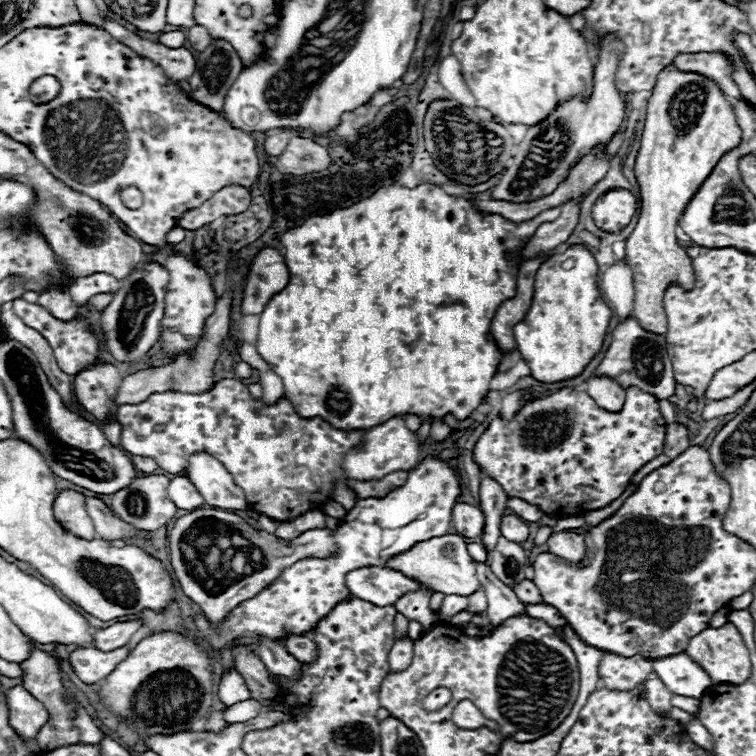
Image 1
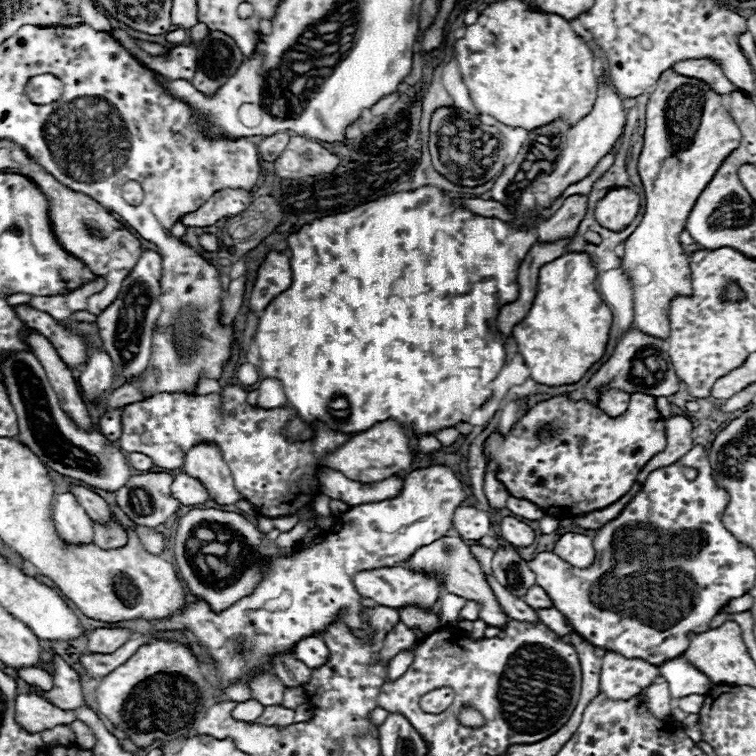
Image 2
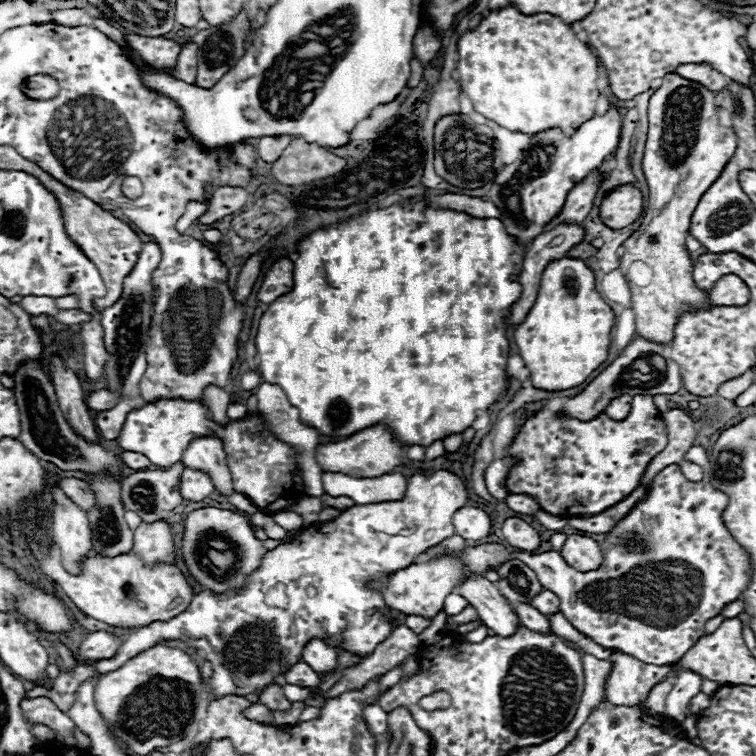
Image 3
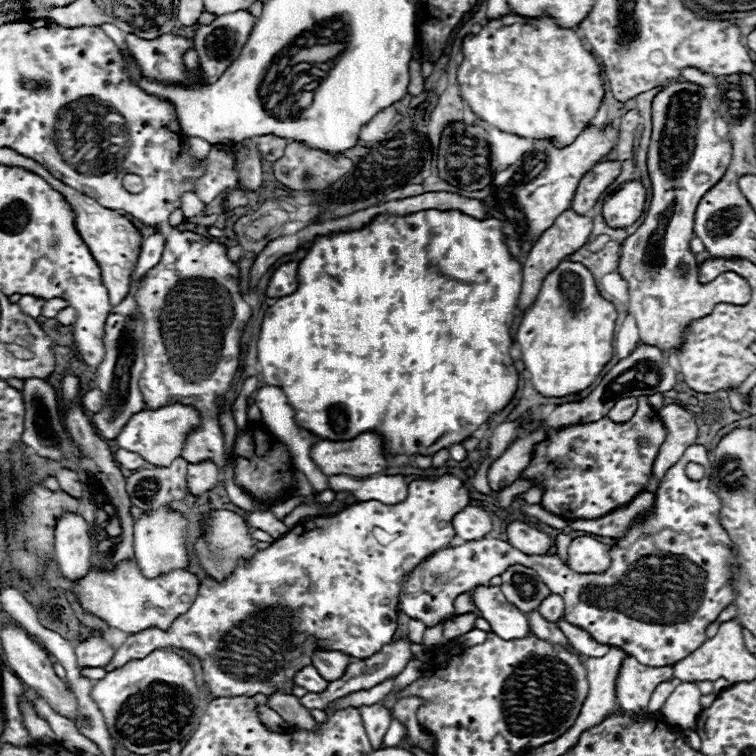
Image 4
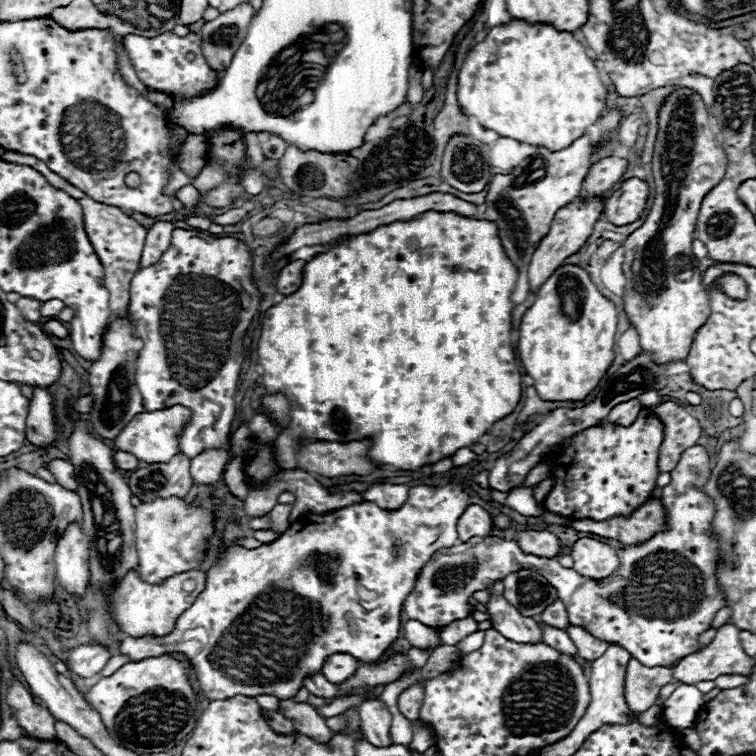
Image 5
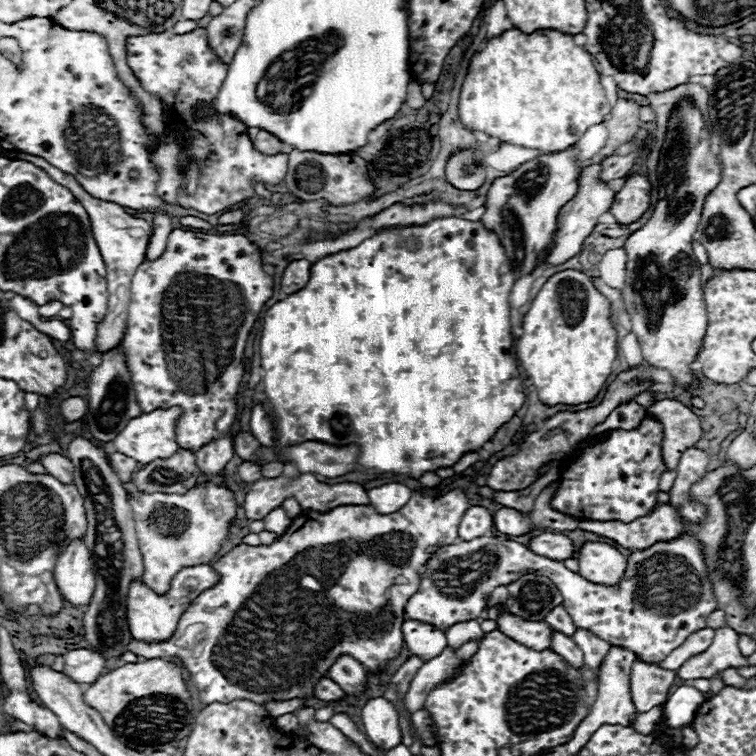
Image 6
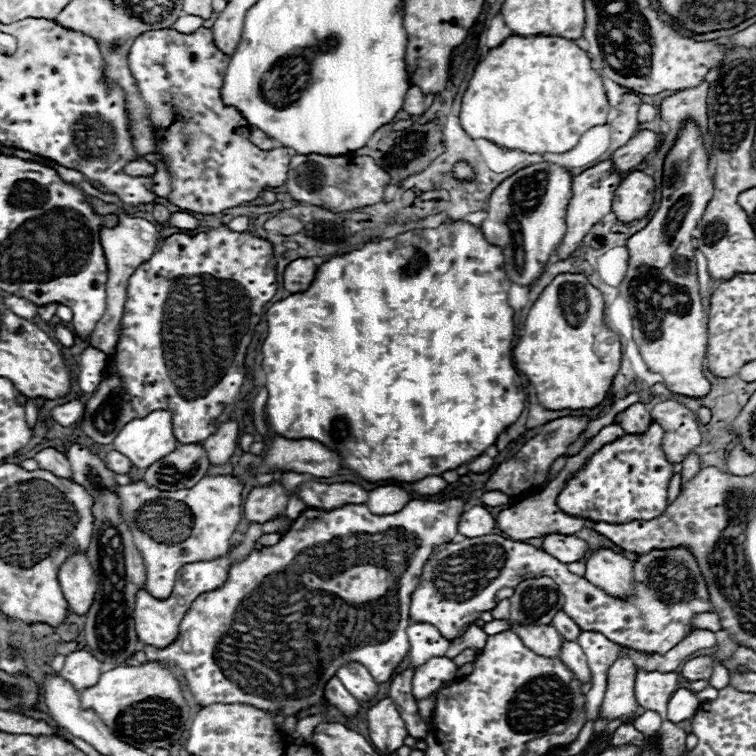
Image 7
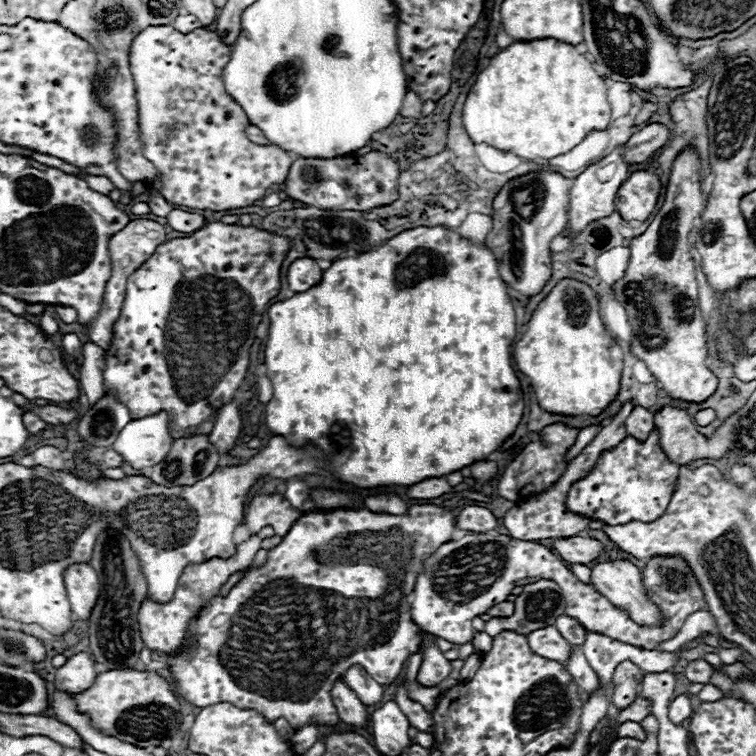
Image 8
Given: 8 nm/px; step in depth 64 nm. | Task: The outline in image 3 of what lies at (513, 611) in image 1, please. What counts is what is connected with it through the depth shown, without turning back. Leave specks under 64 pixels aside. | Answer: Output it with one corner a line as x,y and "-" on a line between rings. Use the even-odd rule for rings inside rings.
510,604
512,610
516,612
520,624
524,624
526,628
530,630
536,630
536,632
550,632
550,626
548,626
548,620
544,614
540,614
536,608
532,608
530,604

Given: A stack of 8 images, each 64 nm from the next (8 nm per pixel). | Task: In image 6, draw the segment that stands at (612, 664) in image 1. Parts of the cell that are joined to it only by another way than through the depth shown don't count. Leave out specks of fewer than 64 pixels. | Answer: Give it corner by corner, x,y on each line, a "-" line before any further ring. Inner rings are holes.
634,660
632,670
630,670
630,696
632,696
632,704
636,706
636,710
650,710
652,706
662,706
668,698
668,690
674,684
676,674
672,670
664,670
660,666
650,666
644,664
640,660

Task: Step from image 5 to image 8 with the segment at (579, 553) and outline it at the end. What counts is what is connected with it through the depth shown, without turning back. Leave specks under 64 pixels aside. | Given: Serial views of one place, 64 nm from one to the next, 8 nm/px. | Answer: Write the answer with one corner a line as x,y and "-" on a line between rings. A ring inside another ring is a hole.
598,558
592,566
590,582
612,604
630,612
634,622
652,626
660,622
658,608
648,602
640,582
640,570
630,560

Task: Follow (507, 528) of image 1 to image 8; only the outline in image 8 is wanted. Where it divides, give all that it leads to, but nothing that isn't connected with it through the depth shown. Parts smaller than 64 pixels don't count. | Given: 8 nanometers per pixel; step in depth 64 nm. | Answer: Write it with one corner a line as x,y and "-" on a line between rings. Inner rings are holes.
572,536
572,538
556,538
550,546
564,562
570,564
590,564
598,556
604,554
602,544
592,538

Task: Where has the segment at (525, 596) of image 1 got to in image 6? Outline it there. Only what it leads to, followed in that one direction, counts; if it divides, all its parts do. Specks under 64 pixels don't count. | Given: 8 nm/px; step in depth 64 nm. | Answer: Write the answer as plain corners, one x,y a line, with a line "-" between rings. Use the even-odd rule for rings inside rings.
556,606
554,610
550,610
550,612
544,616
544,622
546,622
548,626
552,626
552,630
564,632
564,634
568,634
568,636
572,636
574,630
576,630
576,626
572,624
572,620
570,620
568,612
564,610
564,606

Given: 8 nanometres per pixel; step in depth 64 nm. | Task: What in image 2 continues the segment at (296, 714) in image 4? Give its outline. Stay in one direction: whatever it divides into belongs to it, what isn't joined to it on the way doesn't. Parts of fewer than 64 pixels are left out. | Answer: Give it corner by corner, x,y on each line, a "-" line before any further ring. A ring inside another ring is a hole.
256,672
248,680
248,688
252,698
258,700
262,706
280,706
284,684
272,672

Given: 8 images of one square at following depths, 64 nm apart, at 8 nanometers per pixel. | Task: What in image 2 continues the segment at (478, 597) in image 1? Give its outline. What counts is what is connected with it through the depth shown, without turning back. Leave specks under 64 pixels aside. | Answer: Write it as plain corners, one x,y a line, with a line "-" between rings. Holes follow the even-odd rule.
468,600
468,604
460,612
460,618
464,618
464,620
476,620
478,614
480,614
480,604
474,602
474,600

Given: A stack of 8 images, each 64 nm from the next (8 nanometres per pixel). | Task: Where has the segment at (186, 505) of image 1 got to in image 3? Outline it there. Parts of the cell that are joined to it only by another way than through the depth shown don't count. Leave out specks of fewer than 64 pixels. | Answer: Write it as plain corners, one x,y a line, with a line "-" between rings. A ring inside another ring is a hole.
184,470
178,492
188,502
202,502
214,492
214,486
206,474
200,474
196,470

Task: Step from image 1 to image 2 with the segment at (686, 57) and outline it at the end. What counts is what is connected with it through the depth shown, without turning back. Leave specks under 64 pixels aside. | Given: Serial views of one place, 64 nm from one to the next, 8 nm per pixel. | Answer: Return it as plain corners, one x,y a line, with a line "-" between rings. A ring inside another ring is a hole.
696,58
696,60
680,60
676,62
674,70
678,74
684,76
692,76
692,78
700,78
704,82
708,82
712,86
712,90
716,90
718,94
732,94
734,90
738,90
724,74
724,70
720,68
718,62
710,60
710,58

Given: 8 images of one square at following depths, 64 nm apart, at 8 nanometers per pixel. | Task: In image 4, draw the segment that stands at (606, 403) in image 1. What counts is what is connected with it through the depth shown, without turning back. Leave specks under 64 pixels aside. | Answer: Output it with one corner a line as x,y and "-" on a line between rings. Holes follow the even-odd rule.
620,398
608,412
608,418
612,422
626,422
634,416
634,412
636,412
636,398

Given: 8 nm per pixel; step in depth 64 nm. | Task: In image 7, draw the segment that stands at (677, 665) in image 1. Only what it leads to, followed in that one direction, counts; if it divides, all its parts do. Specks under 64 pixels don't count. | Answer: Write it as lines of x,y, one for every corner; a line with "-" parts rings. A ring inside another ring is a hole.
680,688
672,694
672,698
668,702
668,720
674,724
690,720
696,714
698,706
700,706
698,694
688,688

